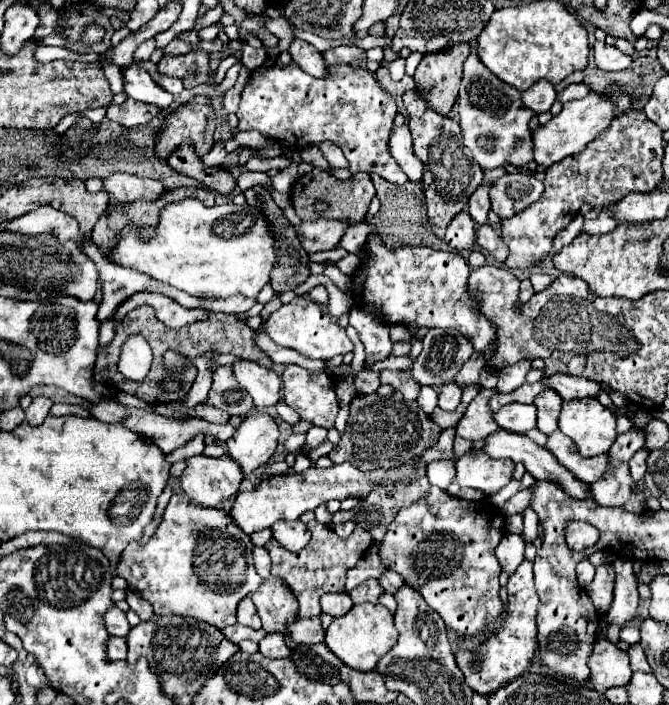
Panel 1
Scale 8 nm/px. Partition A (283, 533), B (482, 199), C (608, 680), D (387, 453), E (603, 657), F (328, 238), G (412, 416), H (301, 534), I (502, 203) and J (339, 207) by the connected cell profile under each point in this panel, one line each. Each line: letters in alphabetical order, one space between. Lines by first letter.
A H
B
C E
D G
F
I
J

